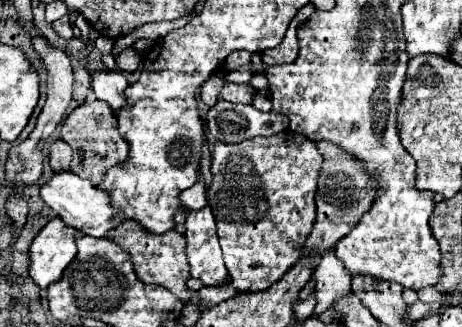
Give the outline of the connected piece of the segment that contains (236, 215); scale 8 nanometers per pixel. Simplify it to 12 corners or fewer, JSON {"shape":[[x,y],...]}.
{"shape":[[290,130],[212,142],[208,204],[230,282],[280,280],[316,218],[322,158]]}

